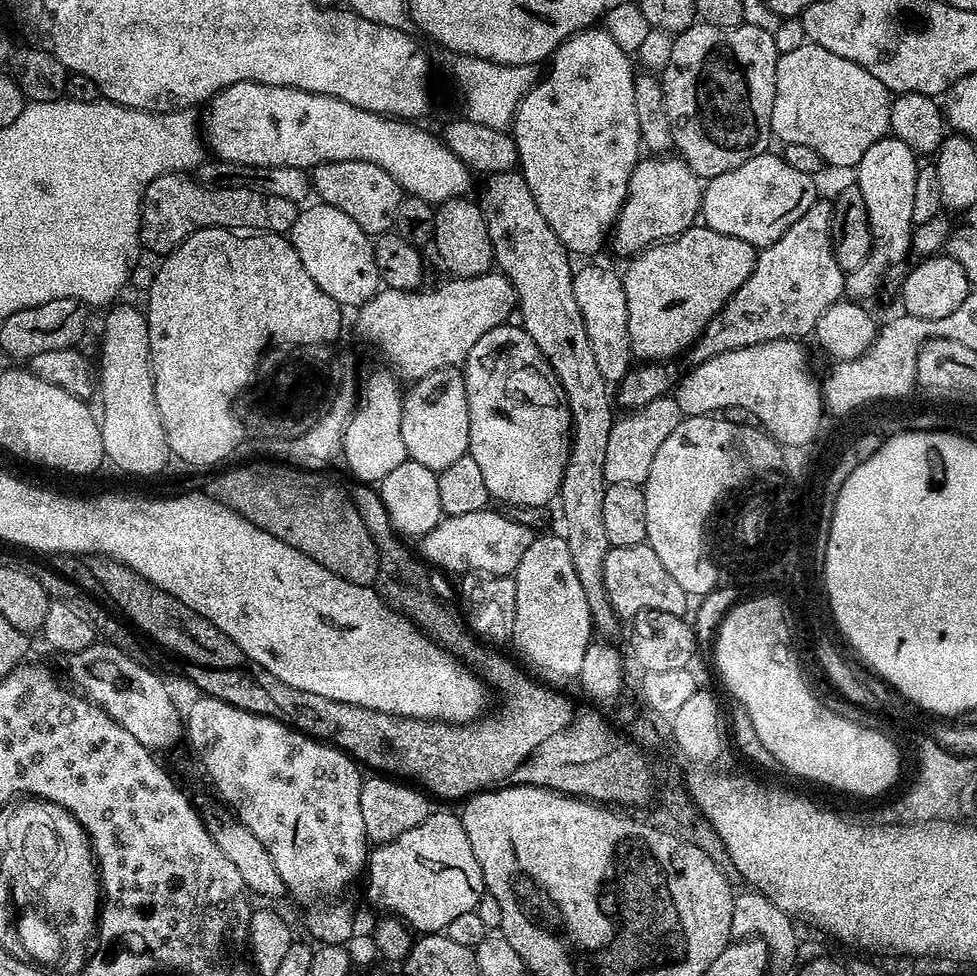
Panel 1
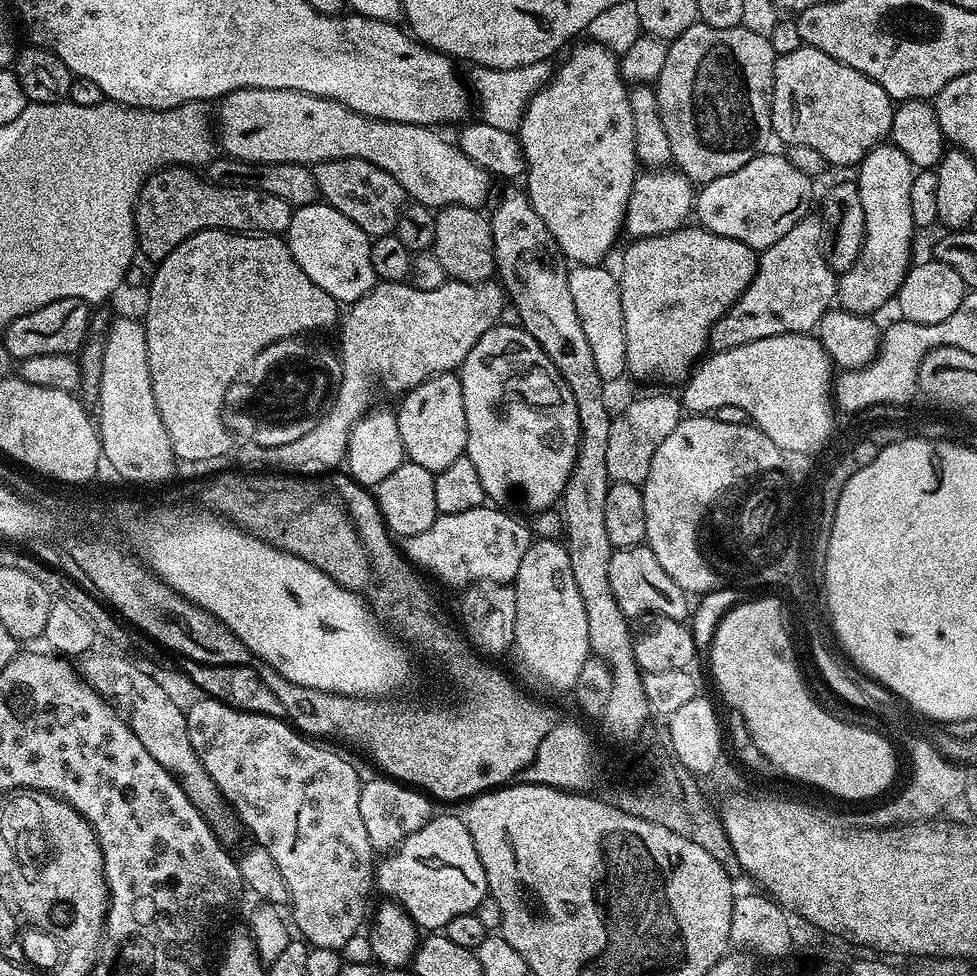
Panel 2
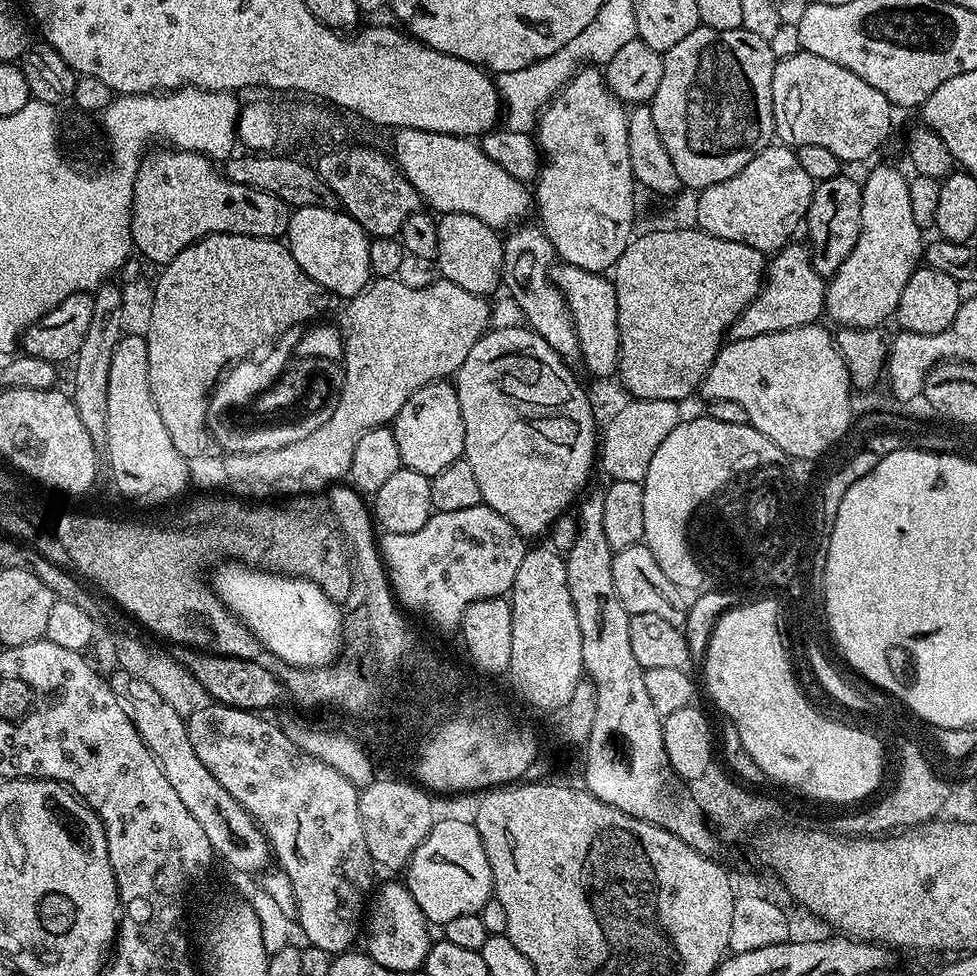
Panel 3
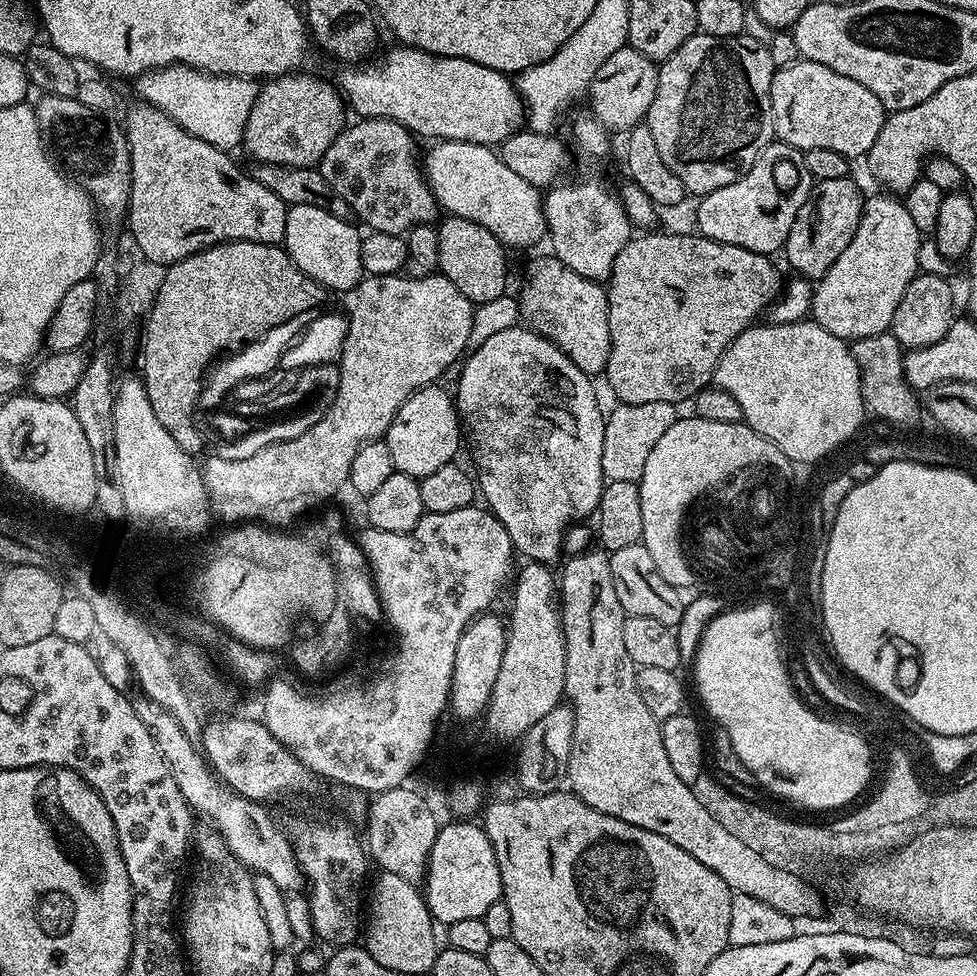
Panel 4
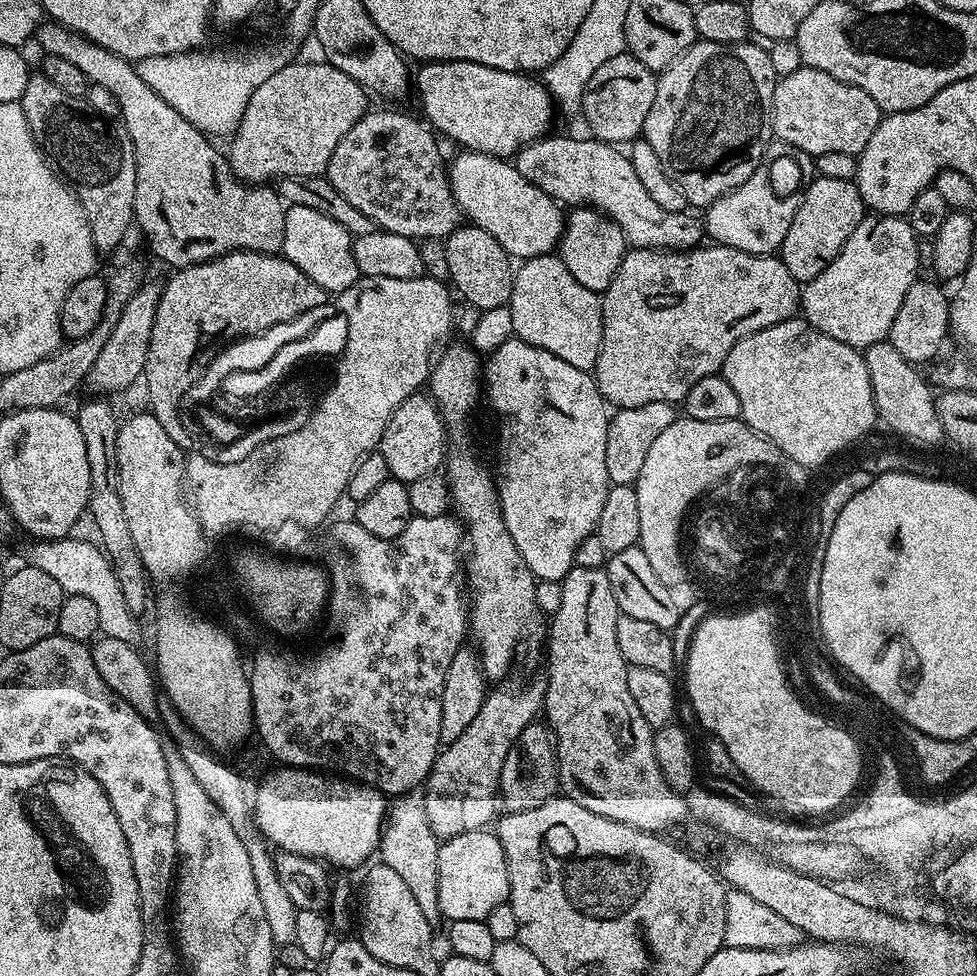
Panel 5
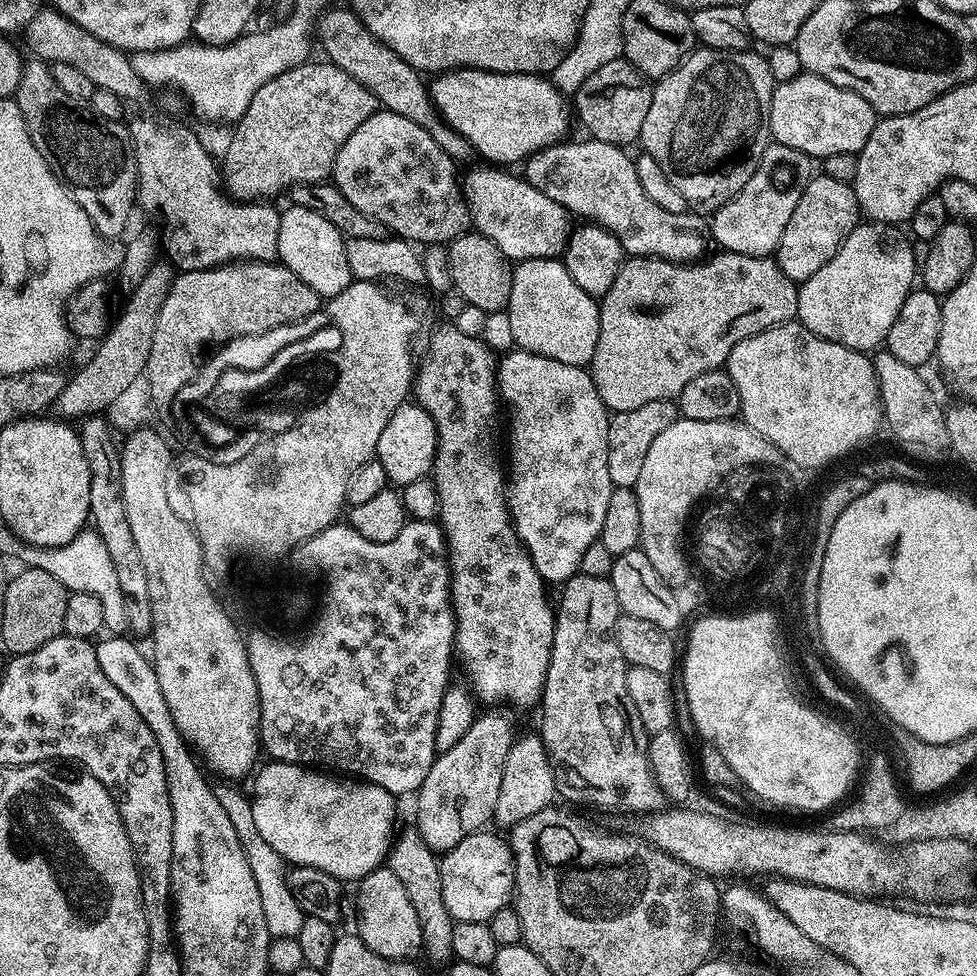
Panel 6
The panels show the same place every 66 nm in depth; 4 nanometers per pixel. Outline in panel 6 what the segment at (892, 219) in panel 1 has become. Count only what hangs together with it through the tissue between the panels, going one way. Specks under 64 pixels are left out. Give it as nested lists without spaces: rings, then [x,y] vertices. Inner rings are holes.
[[[857,224],[838,254],[818,274],[799,285],[799,324],[818,334],[818,338],[838,342],[855,352],[868,354],[879,349],[888,339],[902,302],[906,302],[918,280],[912,240],[900,232],[903,231],[891,224]]]

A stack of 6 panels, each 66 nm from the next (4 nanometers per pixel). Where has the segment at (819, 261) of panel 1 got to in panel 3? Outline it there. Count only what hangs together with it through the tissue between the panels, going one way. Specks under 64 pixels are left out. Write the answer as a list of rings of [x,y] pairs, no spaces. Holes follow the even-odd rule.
[[[789,242],[771,257],[766,268],[764,287],[742,310],[742,314],[728,328],[728,336],[733,340],[758,338],[758,334],[774,334],[778,330],[794,330],[798,326],[815,324],[825,315],[825,277],[814,270],[812,258],[803,243]]]

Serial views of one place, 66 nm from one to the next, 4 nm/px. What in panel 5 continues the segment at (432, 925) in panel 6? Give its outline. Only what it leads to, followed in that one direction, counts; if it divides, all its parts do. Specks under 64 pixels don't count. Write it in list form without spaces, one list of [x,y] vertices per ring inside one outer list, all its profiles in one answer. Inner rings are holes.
[[[405,794],[391,801],[384,830],[380,834],[378,856],[383,864],[390,866],[406,882],[425,918],[436,922],[441,919],[438,902],[438,854],[441,841],[434,830],[430,830],[430,818],[426,818],[423,803],[414,797]]]

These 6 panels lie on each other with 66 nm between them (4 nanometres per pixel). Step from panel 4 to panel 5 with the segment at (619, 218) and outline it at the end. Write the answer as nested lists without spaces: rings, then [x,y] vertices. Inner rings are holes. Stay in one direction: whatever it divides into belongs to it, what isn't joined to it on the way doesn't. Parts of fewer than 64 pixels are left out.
[[[576,206],[567,213],[564,234],[558,245],[558,255],[566,270],[570,270],[570,274],[574,274],[574,278],[578,278],[578,282],[582,282],[586,290],[603,294],[610,282],[614,282],[614,274],[618,274],[618,266],[622,266],[622,258],[629,248],[622,230],[613,220],[594,208]]]

